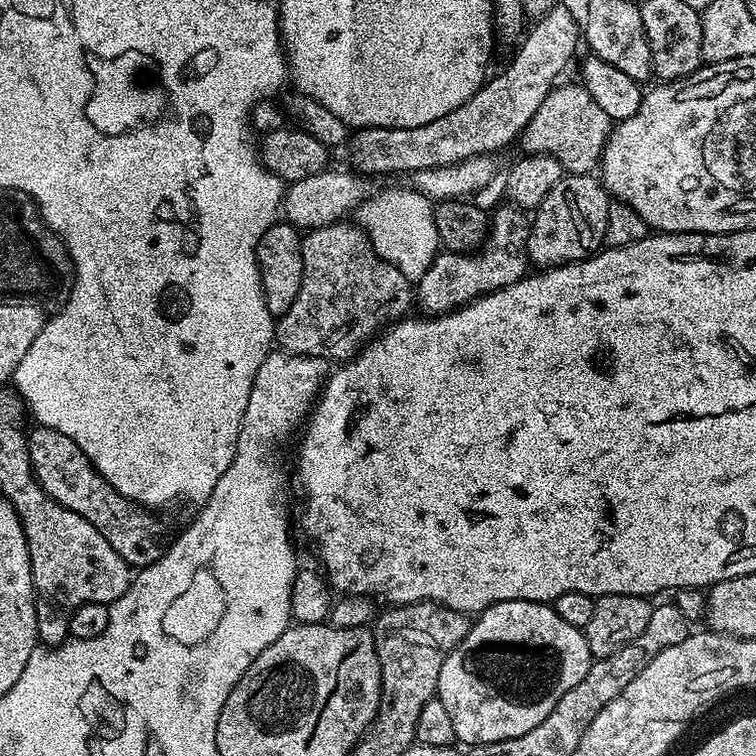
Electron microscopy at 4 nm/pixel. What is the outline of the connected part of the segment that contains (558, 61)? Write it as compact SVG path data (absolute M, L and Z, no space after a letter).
M563 6L551 8L545 16L539 17L533 24L536 25L533 28L531 25L523 39L519 41L520 49L513 54L512 61L496 77L493 75L485 79L483 86L466 102L462 102L458 110L450 110L450 114L442 114L442 118L434 118L434 122L426 122L426 126L362 128L355 131L350 144L354 146L354 158L358 161L357 169L364 174L377 172L380 176L392 176L395 172L411 174L418 170L461 164L472 156L496 154L499 148L506 147L512 139L512 142L515 141L530 122L530 118L534 118L534 110L542 106L546 94L550 94L553 88L557 87L561 79L559 76L567 70L576 47L581 47L582 44L582 28L578 23L578 16L576 20L575 14L568 8Z

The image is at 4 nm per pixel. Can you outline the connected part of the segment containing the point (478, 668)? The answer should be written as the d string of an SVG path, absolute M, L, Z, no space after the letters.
M503 600L484 609L471 621L460 645L442 662L436 696L450 713L454 734L461 745L502 742L506 738L518 738L526 734L526 730L534 730L534 726L558 706L558 698L586 678L593 659L583 631L562 622L555 607L533 600Z

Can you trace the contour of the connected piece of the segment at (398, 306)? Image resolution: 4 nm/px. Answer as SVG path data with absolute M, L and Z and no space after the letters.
M348 222L311 229L302 240L302 266L302 290L294 298L294 306L276 320L275 343L296 356L320 356L329 362L343 362L355 356L365 341L389 322L401 319L409 311L408 303L411 305L414 300L414 288L408 277L390 262L381 260L363 228L351 228Z

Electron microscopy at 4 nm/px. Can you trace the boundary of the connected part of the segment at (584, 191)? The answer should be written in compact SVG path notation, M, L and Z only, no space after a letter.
M564 175L550 194L546 194L531 217L528 230L529 261L537 269L543 270L573 264L575 260L587 260L601 251L606 234L606 216L610 214L611 205L608 189L595 175Z

